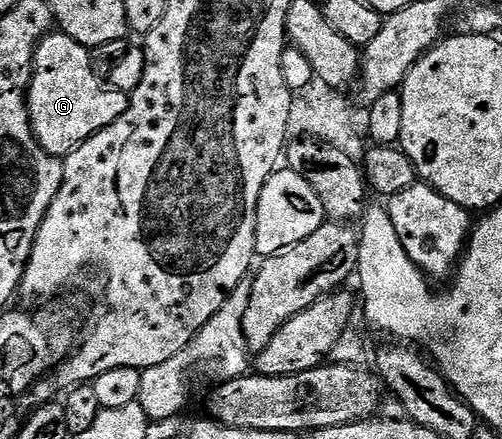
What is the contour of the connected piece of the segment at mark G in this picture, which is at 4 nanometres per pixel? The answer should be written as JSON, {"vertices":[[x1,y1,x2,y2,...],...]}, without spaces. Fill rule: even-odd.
{"vertices":[[51,32,40,40,38,51,34,53,34,75,30,77,28,105,30,108,30,127,34,138,54,158,62,160,77,150,81,142,88,141,96,132,108,128,130,103,129,93,125,90,113,90,103,82,94,70,94,59,87,47,80,45,72,36,61,32]]}

